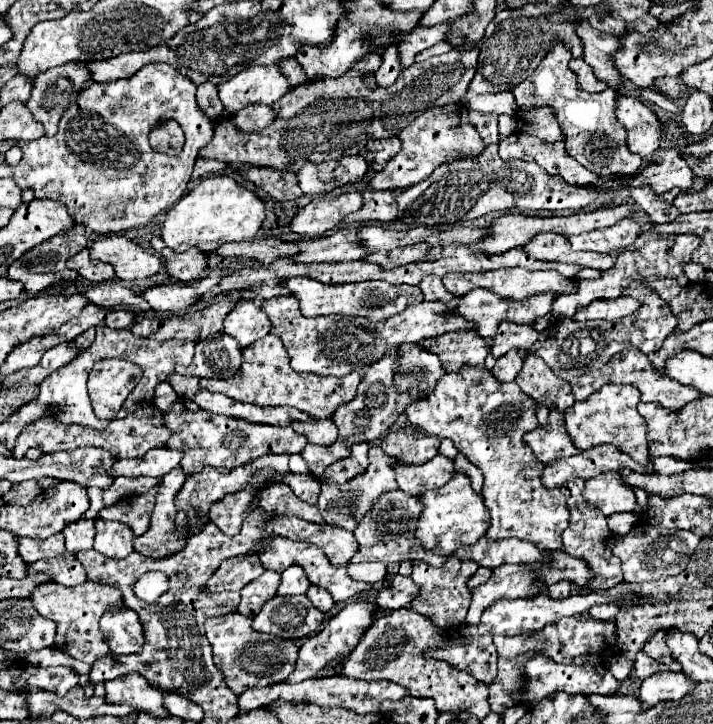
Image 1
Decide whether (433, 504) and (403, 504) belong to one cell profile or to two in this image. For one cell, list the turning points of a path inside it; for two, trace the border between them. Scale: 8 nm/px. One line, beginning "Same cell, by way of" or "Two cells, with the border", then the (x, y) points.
Two cells, with the border (419, 497), (423, 504), (423, 510), (417, 521), (415, 537), (426, 550), (447, 557)

